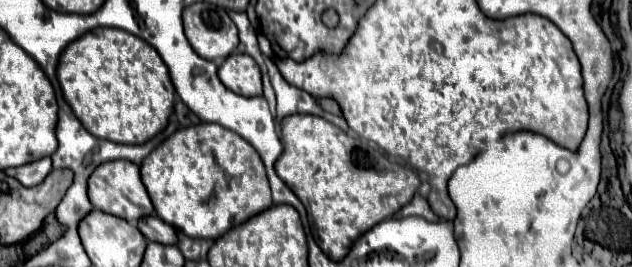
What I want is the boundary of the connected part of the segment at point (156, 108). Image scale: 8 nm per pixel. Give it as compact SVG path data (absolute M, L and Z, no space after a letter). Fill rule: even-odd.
M97 27L69 43L59 57L57 79L63 97L77 115L77 119L91 135L99 139L117 143L143 143L167 125L167 119L173 111L173 83L169 79L169 71L163 59L153 47L149 47L149 43L133 37L123 29Z

